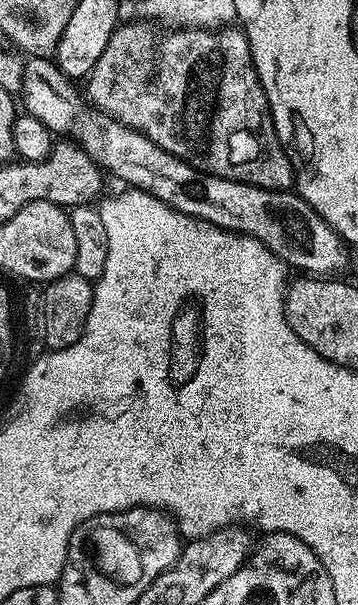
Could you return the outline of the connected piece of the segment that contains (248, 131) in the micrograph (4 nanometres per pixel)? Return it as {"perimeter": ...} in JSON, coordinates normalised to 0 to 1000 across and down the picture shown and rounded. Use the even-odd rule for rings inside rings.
{"perimeter":[[[349,41],[330,43],[327,50],[318,53],[316,60],[299,69],[299,78],[291,81],[288,88],[279,89],[274,101],[265,104],[260,116],[249,119],[243,126],[243,136],[249,136],[249,157],[243,150],[243,164],[251,172],[263,179],[288,180],[293,188],[318,192],[335,203],[349,203],[358,210],[374,212],[385,217],[397,217],[416,231],[427,236],[441,236],[447,243],[455,245],[466,253],[478,253],[489,260],[500,260],[517,269],[531,269],[539,276],[550,278],[553,283],[570,283],[575,289],[609,289],[612,293],[623,293],[626,296],[651,296],[662,302],[698,302],[701,306],[712,306],[715,309],[732,309],[735,312],[746,312],[749,316],[802,316],[810,314],[821,307],[818,301],[818,274],[813,273],[813,266],[802,260],[802,253],[791,246],[791,240],[779,233],[779,226],[768,220],[768,207],[763,205],[763,195],[757,193],[757,180],[751,179],[751,169],[746,167],[746,154],[735,147],[735,140],[723,134],[723,127],[718,126],[718,116],[712,114],[712,107],[707,106],[707,96],[701,94],[701,81],[696,79],[696,69],[690,68],[690,61],[684,60],[684,53],[670,48],[654,48],[654,51],[640,51],[651,48],[617,48],[617,50],[595,50],[595,48],[494,48],[480,55],[483,58],[472,58],[461,64],[461,73],[450,78],[450,86],[439,86],[433,79],[427,79],[427,64],[413,58],[411,53],[402,51],[394,45],[349,45]]]}

